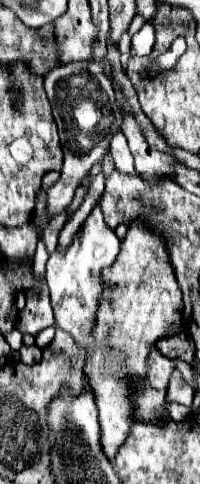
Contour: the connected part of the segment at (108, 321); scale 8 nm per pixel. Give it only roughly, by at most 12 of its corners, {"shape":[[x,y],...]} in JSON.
{"shape":[[129,227],[83,373],[113,461],[131,379],[181,319],[163,239]]}

